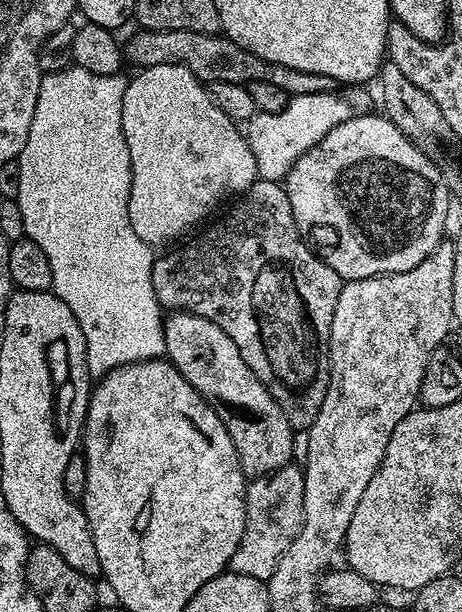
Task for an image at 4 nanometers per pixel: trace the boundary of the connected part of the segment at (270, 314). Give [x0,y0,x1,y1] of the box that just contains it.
[151,179,343,431]

